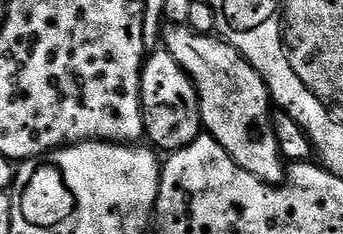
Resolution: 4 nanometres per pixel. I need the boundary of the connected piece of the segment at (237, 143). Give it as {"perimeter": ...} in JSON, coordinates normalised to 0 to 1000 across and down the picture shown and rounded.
{"perimeter":[[[490,98],[472,124],[472,192],[536,291],[542,321],[566,355],[583,444],[583,526],[592,564],[650,628],[659,662],[694,697],[729,748],[781,791],[813,791],[834,756],[834,692],[816,654],[816,615],[799,577],[793,491],[799,436],[784,402],[781,363],[764,321],[723,265],[679,192],[630,150],[571,141],[545,98]]]}

